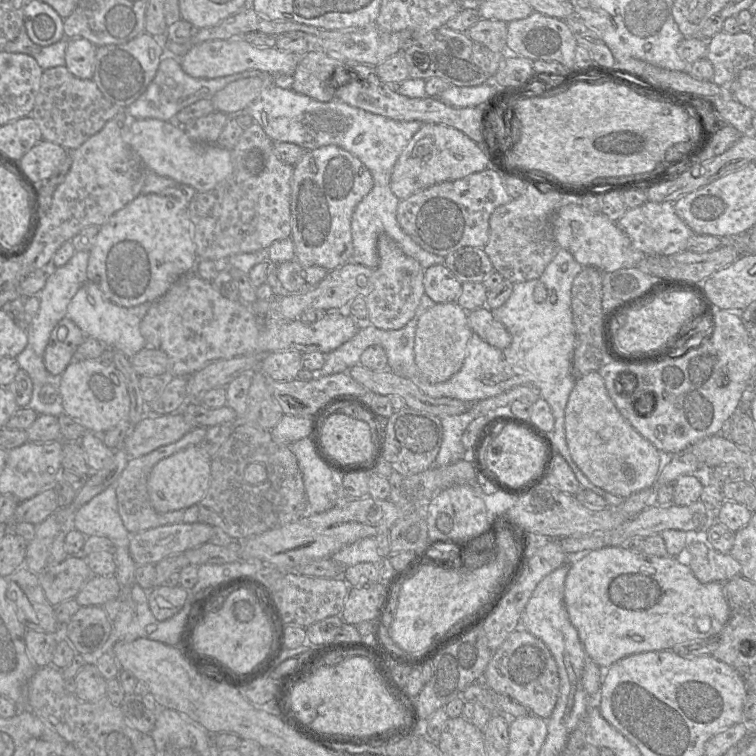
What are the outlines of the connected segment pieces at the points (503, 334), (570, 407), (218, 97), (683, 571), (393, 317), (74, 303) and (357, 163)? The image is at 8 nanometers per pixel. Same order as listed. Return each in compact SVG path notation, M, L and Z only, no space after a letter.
M486 306L468 312L468 325L472 333L498 349L505 349L512 342L509 331L495 319L492 310Z
M598 371L589 372L576 379L565 409L565 433L571 457L588 480L596 487L624 499L633 493L650 488L661 469L672 459L671 454L658 451L620 414Z
M262 75L232 81L216 92L211 101L215 111L235 115L245 110L268 84L274 84L275 76Z
M619 546L604 547L584 553L584 556L570 557L564 603L587 657L602 669L632 654L672 650L680 643L719 635L730 617L723 583L699 582L686 565L686 556L656 557Z
M381 233L377 239L378 266L373 273L373 289L365 297L368 309L367 323L383 330L398 330L403 328L415 315L424 290L424 268L411 256L406 255L400 245L386 233Z
M86 281L71 299L67 307L67 317L71 319L82 332L103 343L106 348L122 351L131 358L146 347L146 342L140 332L140 323L152 302L145 302L135 307L121 307L109 301L100 288Z
M336 145L306 150L293 166L291 179L291 239L295 259L303 266L321 266L332 271L351 261L353 241L351 220L358 203L370 192L373 178L364 164L352 153Z

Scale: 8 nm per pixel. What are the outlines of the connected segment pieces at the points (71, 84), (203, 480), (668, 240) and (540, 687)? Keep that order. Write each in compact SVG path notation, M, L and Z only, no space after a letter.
M57 66L43 71L30 116L38 124L44 140L73 151L122 110L125 109L106 99L92 79L77 78L66 66Z
M188 446L160 460L151 470L147 490L150 503L158 513L185 510L197 505L205 496L210 482L209 457L199 446Z
M647 201L641 206L628 209L616 223L630 238L633 247L647 256L671 255L685 251L688 240L695 234L676 214L674 202Z
M518 628L504 640L484 674L491 690L509 695L544 720L551 716L559 695L557 664L547 645L526 629Z

